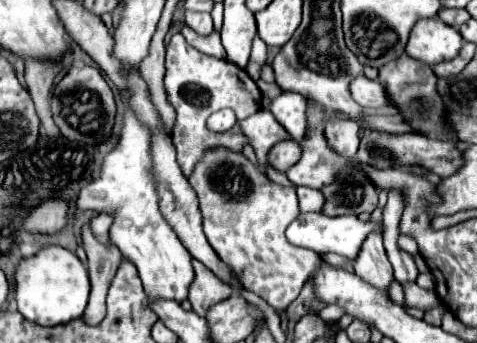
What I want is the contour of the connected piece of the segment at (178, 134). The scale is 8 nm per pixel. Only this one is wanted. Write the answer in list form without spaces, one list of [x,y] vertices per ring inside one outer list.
[[[178,32],[170,38],[170,44],[166,46],[164,86],[166,86],[168,100],[176,110],[176,126],[172,132],[172,142],[176,146],[178,164],[180,164],[184,176],[188,176],[192,172],[196,158],[200,158],[200,154],[204,154],[204,150],[208,150],[212,146],[228,146],[230,150],[242,150],[242,146],[248,144],[248,138],[244,138],[238,124],[222,134],[210,132],[206,128],[206,118],[212,112],[218,112],[222,108],[232,108],[236,112],[238,120],[242,120],[248,114],[254,114],[256,110],[262,108],[262,94],[246,70],[242,70],[240,66],[234,66],[228,60],[220,60],[220,58],[202,54],[200,50],[192,48],[184,40],[184,36]]]

